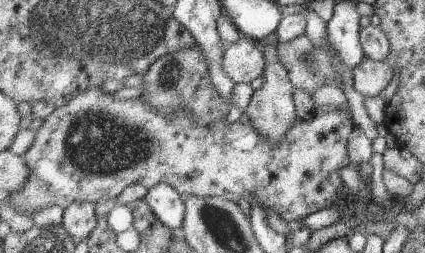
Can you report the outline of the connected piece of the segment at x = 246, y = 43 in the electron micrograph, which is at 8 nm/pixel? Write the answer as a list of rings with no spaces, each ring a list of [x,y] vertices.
[[[241,35],[238,41],[226,43],[224,48],[222,66],[235,84],[249,84],[263,75],[266,61],[259,41]]]

